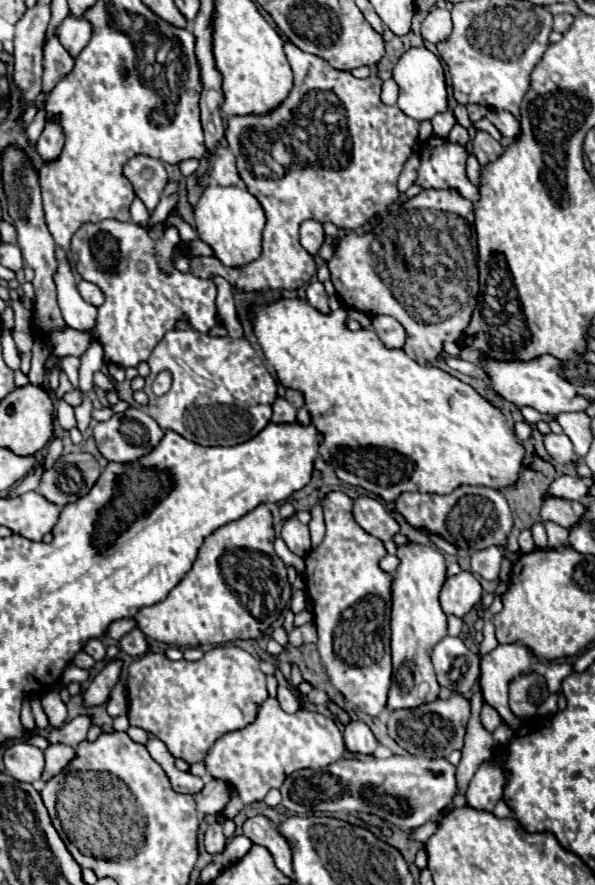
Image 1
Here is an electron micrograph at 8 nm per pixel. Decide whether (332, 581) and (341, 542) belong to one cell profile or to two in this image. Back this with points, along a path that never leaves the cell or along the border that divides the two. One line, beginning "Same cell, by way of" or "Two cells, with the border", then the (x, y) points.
Same cell, by way of (336, 579)

